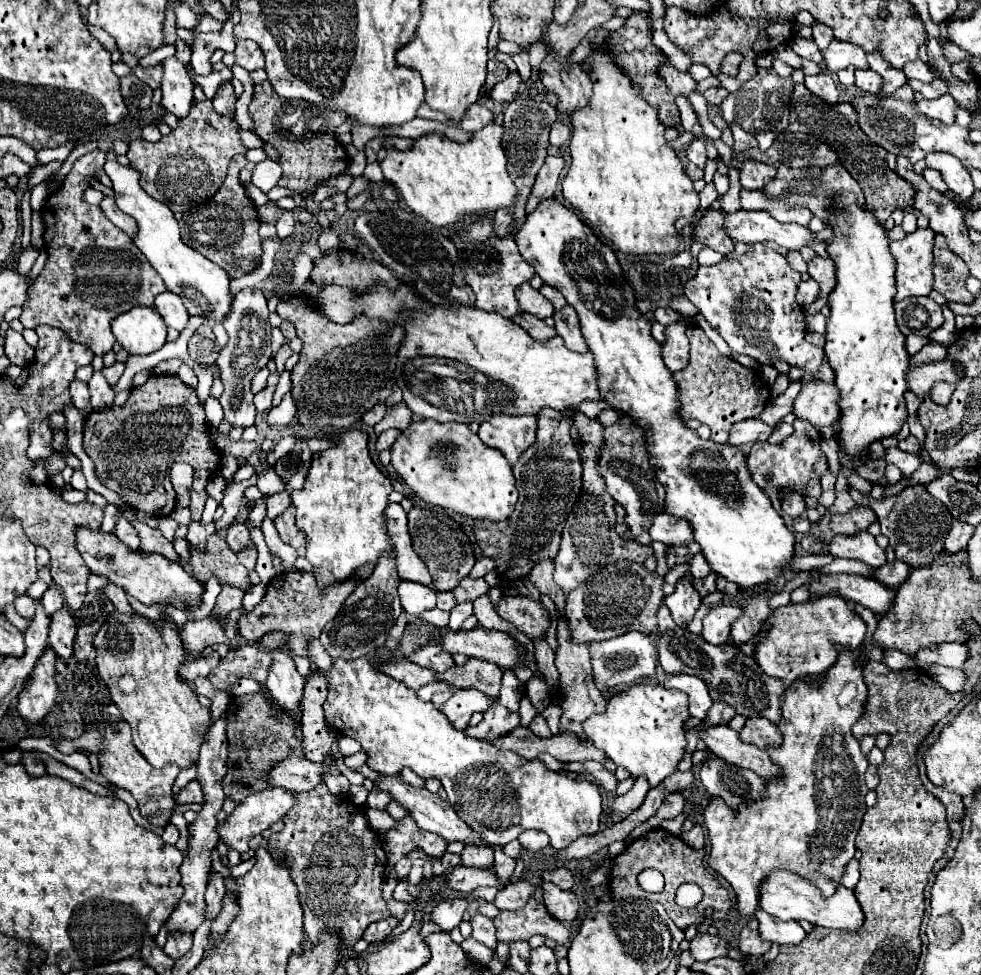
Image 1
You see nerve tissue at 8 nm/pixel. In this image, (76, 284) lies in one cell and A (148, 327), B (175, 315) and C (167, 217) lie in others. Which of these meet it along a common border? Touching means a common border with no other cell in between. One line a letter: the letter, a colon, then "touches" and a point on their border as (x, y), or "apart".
A: touches (121, 313)
B: touches (156, 296)
C: touches (150, 263)

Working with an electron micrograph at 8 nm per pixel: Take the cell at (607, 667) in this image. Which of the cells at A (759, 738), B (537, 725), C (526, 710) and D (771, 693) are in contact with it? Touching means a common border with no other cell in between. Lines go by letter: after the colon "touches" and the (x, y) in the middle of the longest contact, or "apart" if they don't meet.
A: apart
B: apart
C: apart
D: touches (657, 653)

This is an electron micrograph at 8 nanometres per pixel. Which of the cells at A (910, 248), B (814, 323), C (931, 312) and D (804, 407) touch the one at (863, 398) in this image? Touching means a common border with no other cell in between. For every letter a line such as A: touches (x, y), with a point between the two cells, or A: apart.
A: touches (894, 270)
B: touches (825, 325)
C: touches (895, 320)
D: touches (837, 402)

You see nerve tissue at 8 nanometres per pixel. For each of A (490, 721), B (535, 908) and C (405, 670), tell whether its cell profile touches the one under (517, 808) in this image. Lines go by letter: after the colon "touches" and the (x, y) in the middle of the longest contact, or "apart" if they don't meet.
A: touches (475, 737)
B: apart
C: touches (398, 681)

